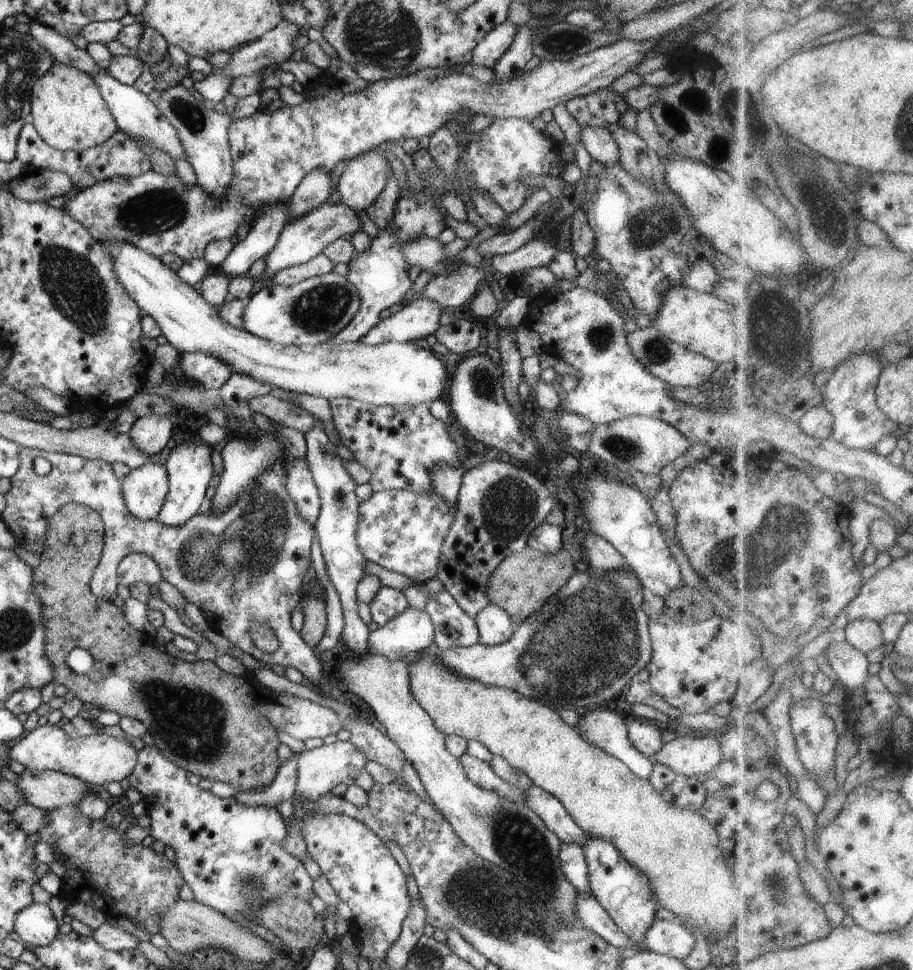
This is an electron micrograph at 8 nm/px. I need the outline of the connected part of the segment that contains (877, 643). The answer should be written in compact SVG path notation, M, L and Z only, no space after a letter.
M870 618L850 621L846 626L846 640L866 654L878 650L886 643L881 622Z

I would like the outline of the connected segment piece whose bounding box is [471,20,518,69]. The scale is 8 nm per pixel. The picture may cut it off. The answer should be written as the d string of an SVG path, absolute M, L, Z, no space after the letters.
M504 20L502 24L494 26L480 44L472 50L472 64L478 66L486 66L492 69L492 64L496 64L496 60L510 48L515 41L518 26L510 20Z

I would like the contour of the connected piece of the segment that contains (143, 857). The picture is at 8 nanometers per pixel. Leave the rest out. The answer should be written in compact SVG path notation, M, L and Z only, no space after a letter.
M78 804L46 810L46 816L46 822L36 833L58 861L62 882L57 896L71 902L82 902L110 917L126 918L138 927L143 924L144 931L151 937L160 934L160 914L174 906L179 899L180 888L185 884L176 860L168 859L142 842L129 846L125 842L125 834L117 832L116 822L108 825L104 818L90 820L80 814Z

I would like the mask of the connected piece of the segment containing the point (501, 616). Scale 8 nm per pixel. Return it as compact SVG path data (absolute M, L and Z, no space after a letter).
M490 603L480 610L474 620L479 634L478 643L484 646L502 644L514 634L518 627L517 624L510 622L510 616L504 608Z

